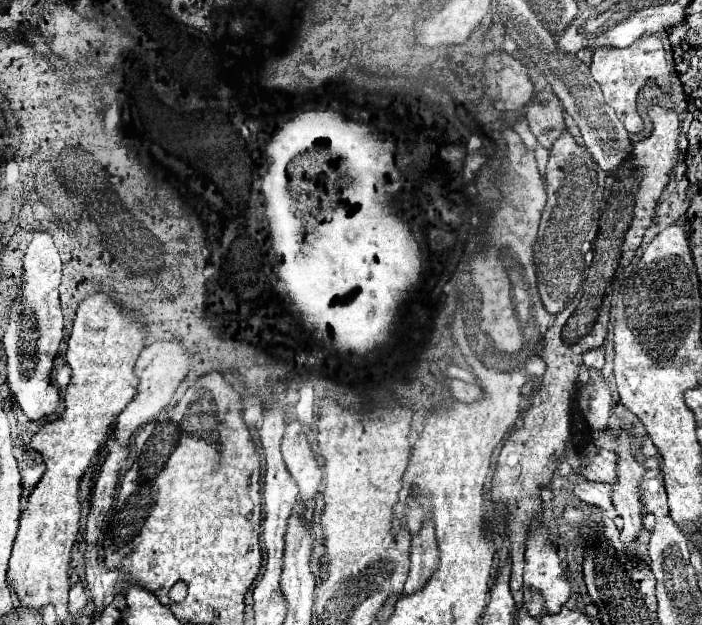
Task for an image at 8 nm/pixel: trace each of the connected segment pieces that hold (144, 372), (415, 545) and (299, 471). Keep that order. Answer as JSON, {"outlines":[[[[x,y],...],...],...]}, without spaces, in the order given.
{"outlines":[[[[160,341],[160,343],[154,343],[154,345],[148,345],[138,361],[136,361],[136,367],[134,367],[134,373],[138,377],[138,387],[136,387],[136,393],[132,397],[132,401],[128,403],[128,407],[120,413],[118,417],[118,423],[116,423],[116,431],[114,431],[114,437],[116,441],[126,447],[130,443],[130,439],[134,435],[138,435],[140,429],[144,429],[146,423],[158,419],[158,415],[170,405],[172,401],[172,395],[178,387],[178,383],[188,375],[188,355],[182,351],[182,347],[178,345],[178,341]]],[[[430,519],[424,521],[422,531],[412,539],[410,561],[412,565],[410,565],[410,575],[406,579],[406,585],[404,585],[404,593],[414,593],[416,589],[420,589],[438,567],[434,523]]],[[[290,421],[286,425],[286,433],[282,439],[282,455],[288,473],[292,475],[292,479],[300,489],[300,499],[310,507],[318,493],[322,475],[318,457],[312,453],[304,427],[298,421]]]]}

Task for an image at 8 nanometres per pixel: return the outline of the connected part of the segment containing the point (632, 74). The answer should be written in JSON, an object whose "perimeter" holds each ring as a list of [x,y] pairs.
{"perimeter":[[[642,37],[632,47],[626,47],[626,49],[608,49],[608,47],[596,49],[592,55],[590,73],[594,81],[600,83],[606,103],[616,111],[618,119],[624,123],[624,127],[630,133],[638,133],[644,129],[642,119],[636,111],[636,97],[638,97],[638,91],[644,87],[644,83],[650,79],[656,79],[662,85],[662,89],[670,93],[670,87],[668,87],[670,67],[666,61],[664,45],[658,37]]]}

